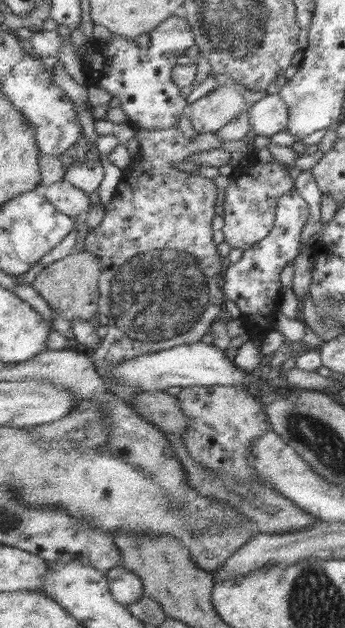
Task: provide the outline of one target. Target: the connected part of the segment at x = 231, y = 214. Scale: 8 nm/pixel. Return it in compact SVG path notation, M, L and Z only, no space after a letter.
M250 156L247 163L235 168L235 173L230 175L231 183L224 191L224 202L221 213L224 216L224 241L231 248L247 250L265 239L274 229L277 218L278 201L289 191L296 189L296 180L291 177L289 169L283 167L277 159L268 164L256 161Z

